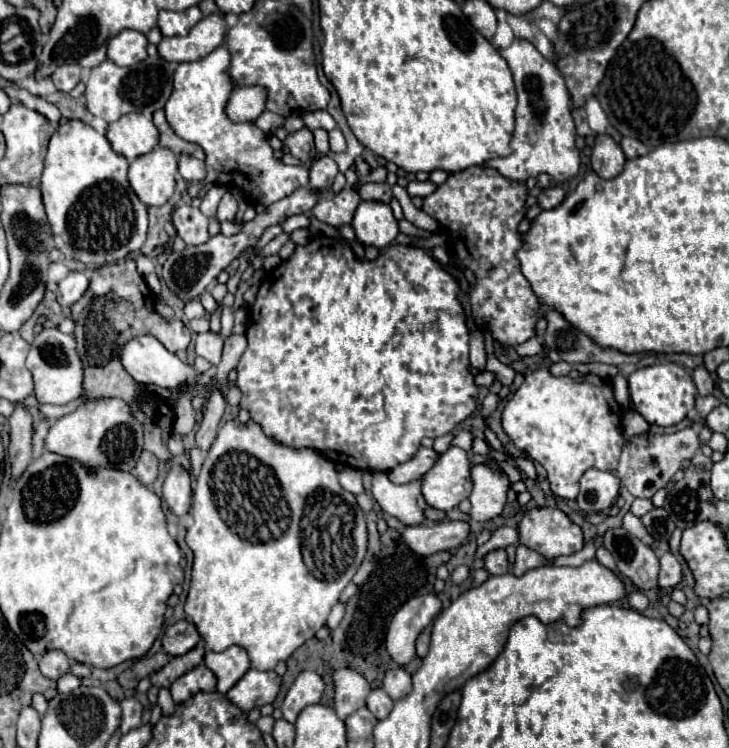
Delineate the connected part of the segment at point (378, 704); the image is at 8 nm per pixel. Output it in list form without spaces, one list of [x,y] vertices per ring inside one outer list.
[[[375,688],[375,690],[371,690],[371,694],[367,696],[367,708],[369,708],[379,720],[383,720],[383,718],[391,712],[393,700],[391,700],[391,696],[389,696],[383,688]]]

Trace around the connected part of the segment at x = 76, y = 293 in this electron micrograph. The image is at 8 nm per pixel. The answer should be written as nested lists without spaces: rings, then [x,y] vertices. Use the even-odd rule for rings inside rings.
[[[71,272],[67,274],[61,282],[59,282],[59,290],[57,290],[57,302],[61,306],[71,306],[75,304],[87,290],[89,286],[89,278],[83,272]]]

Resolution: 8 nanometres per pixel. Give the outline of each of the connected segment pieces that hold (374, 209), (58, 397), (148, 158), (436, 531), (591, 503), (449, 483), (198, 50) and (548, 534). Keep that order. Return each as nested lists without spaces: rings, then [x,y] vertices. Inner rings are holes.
[[[375,200],[361,202],[357,206],[351,226],[359,242],[375,248],[389,246],[399,234],[399,224],[391,212],[391,206]]]
[[[43,328],[29,350],[27,368],[35,382],[35,396],[41,404],[69,404],[83,392],[83,362],[77,354],[75,336],[63,334],[57,328]]]
[[[155,148],[131,162],[129,182],[145,206],[161,206],[175,190],[175,172],[175,154],[169,148]]]
[[[443,520],[435,524],[407,526],[403,530],[403,542],[419,556],[429,556],[439,550],[451,550],[461,546],[471,532],[465,520]]]
[[[587,470],[581,478],[581,492],[577,496],[577,504],[585,514],[603,512],[613,506],[619,496],[621,480],[613,472],[603,470]]]
[[[451,446],[421,478],[421,494],[425,502],[437,510],[455,508],[471,492],[469,470],[467,452]]]
[[[211,14],[197,22],[187,36],[163,38],[157,46],[159,56],[169,62],[193,62],[205,58],[223,42],[225,18]]]
[[[529,508],[519,522],[519,544],[545,558],[573,554],[583,548],[581,528],[559,508]]]

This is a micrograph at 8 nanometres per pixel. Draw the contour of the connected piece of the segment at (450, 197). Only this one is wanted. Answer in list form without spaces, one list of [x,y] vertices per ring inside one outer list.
[[[471,166],[461,172],[449,174],[447,182],[441,184],[431,196],[423,200],[423,212],[433,216],[453,238],[453,246],[459,262],[463,262],[467,268],[475,272],[477,280],[475,284],[469,284],[469,302],[477,326],[483,328],[483,324],[489,322],[493,338],[503,342],[505,346],[521,344],[535,334],[533,328],[539,310],[539,300],[533,294],[527,278],[523,276],[521,264],[517,260],[517,250],[521,248],[521,234],[517,232],[517,226],[525,218],[525,198],[527,198],[527,188],[523,182],[509,180],[493,168]]]

